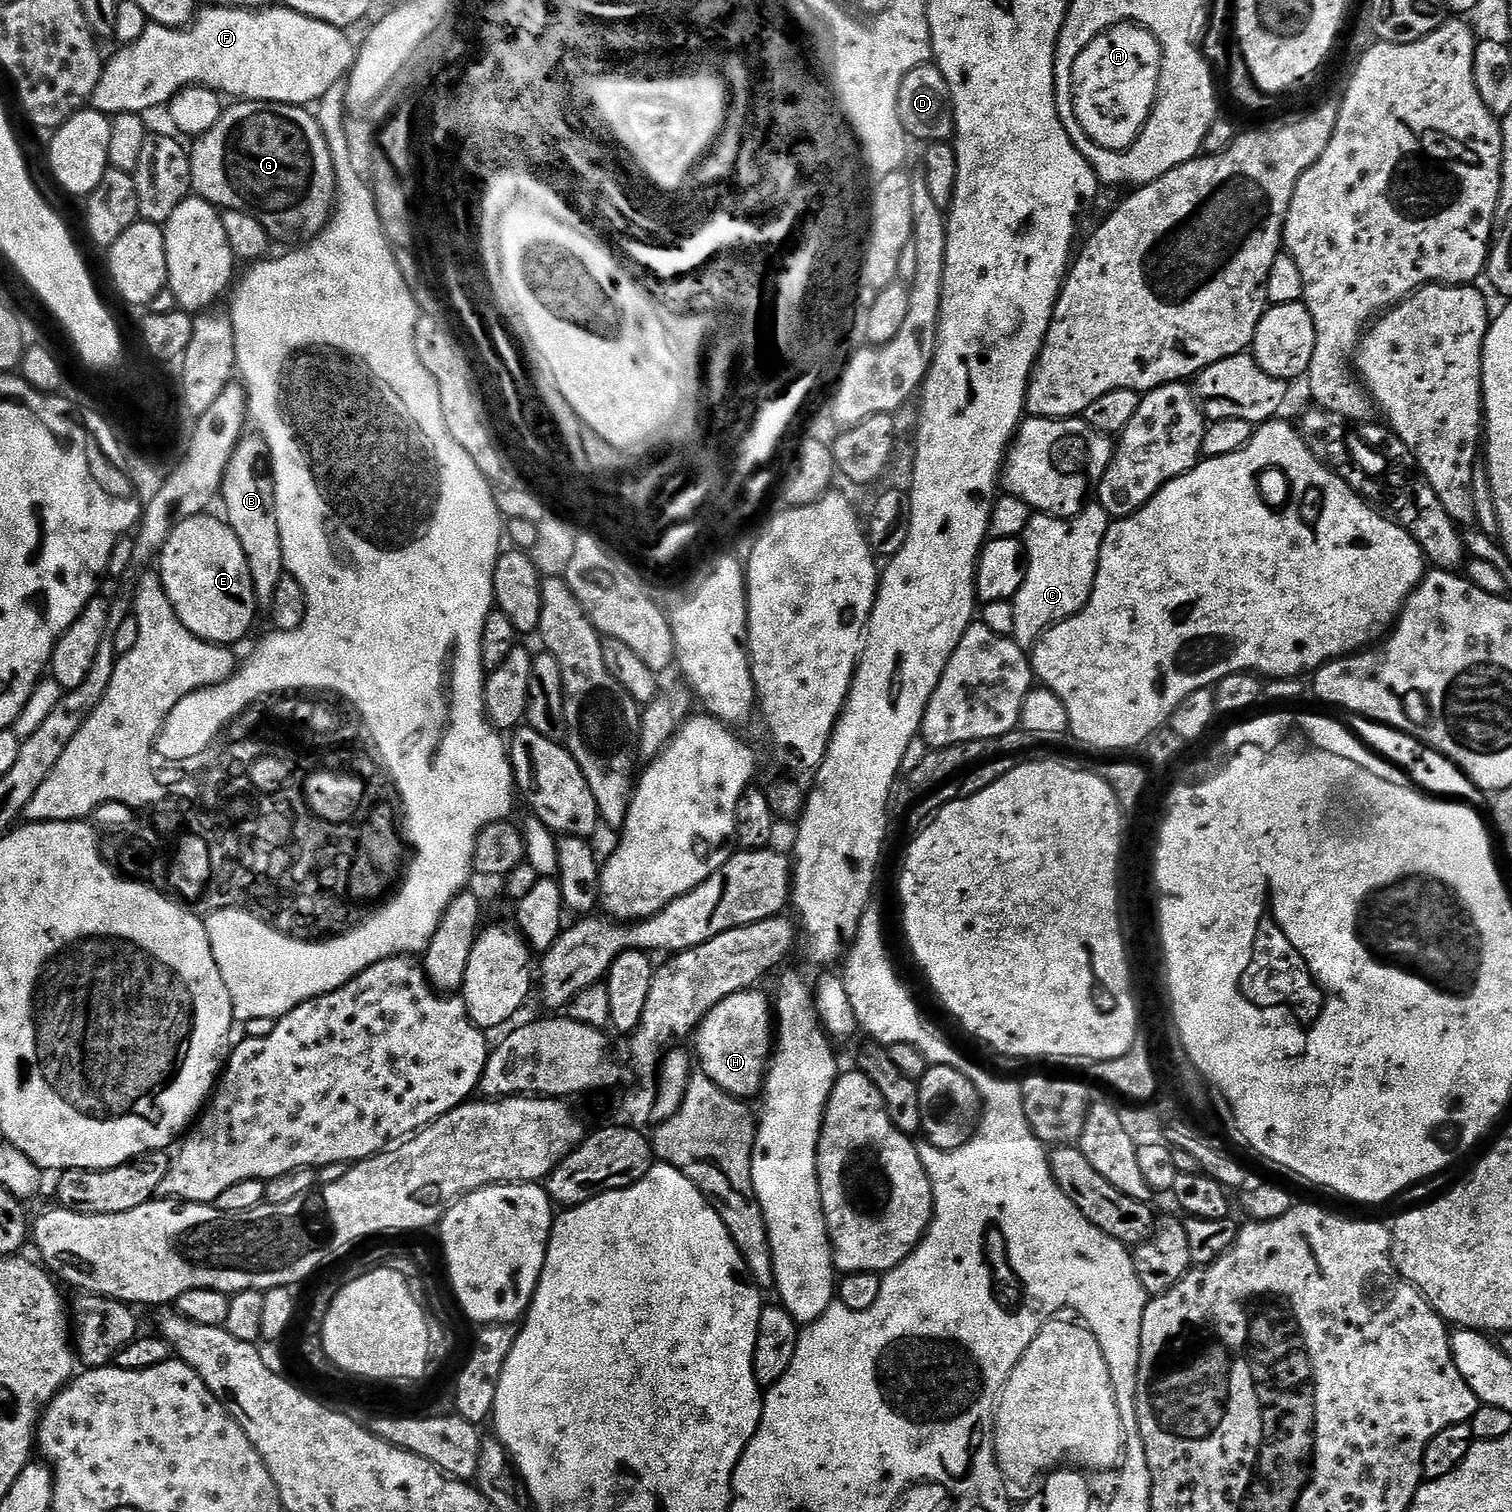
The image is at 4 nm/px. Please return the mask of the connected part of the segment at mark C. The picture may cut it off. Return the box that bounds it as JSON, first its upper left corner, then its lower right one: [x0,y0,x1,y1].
[1011,502,1110,649]

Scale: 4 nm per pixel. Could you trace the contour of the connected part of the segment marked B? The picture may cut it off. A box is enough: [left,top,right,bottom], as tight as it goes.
[222,434,286,609]

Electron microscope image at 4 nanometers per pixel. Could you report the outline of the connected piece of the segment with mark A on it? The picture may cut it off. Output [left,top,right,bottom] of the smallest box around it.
[1072,27,1160,156]

